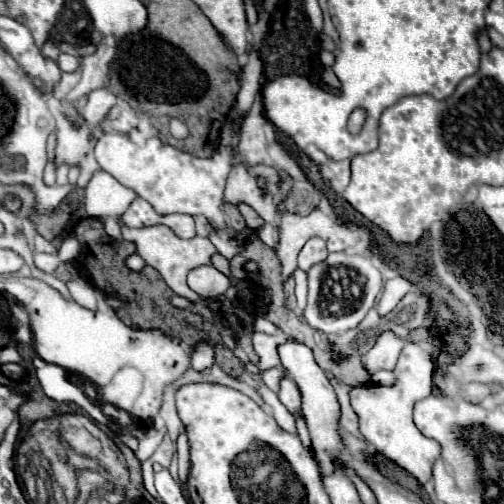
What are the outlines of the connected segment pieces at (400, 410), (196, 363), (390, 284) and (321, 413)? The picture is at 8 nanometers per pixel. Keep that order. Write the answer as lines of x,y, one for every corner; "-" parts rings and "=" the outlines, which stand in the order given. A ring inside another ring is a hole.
407,343
393,371
397,377
393,387
361,385
351,389
351,405
361,419
361,435
365,441
371,443
381,455
411,473
419,483
429,481
433,459
437,459
441,451
441,447
437,447
433,439
425,439
413,423
413,403
417,399
429,397
433,391
433,369
437,353
439,347
433,343
=
199,343
191,351
191,367
195,371
205,371
211,369
211,365
213,365
213,349
207,343
=
395,277
395,279
387,281
385,291
383,291
383,297
381,297
379,305
377,305
377,311
379,311
381,315
389,313
389,311
397,305
397,301
399,301
411,287
413,287
413,285
411,285
407,279
403,279
403,277
=
289,339
287,343
279,345
277,351
279,351
283,367
291,373
293,381
297,383
297,387
301,391
301,397
303,397
303,415
305,415
305,421
307,421
307,427
309,427
309,433
311,433
313,453
315,453
315,459
319,463
321,475
329,475
335,469
331,461
337,459
339,451
343,449
343,441
341,441
341,437
337,433
339,403
337,403
337,397
335,397
335,391
333,391
331,383
327,381
325,371
321,371
321,367
317,367
317,363
313,359
313,351
307,345

